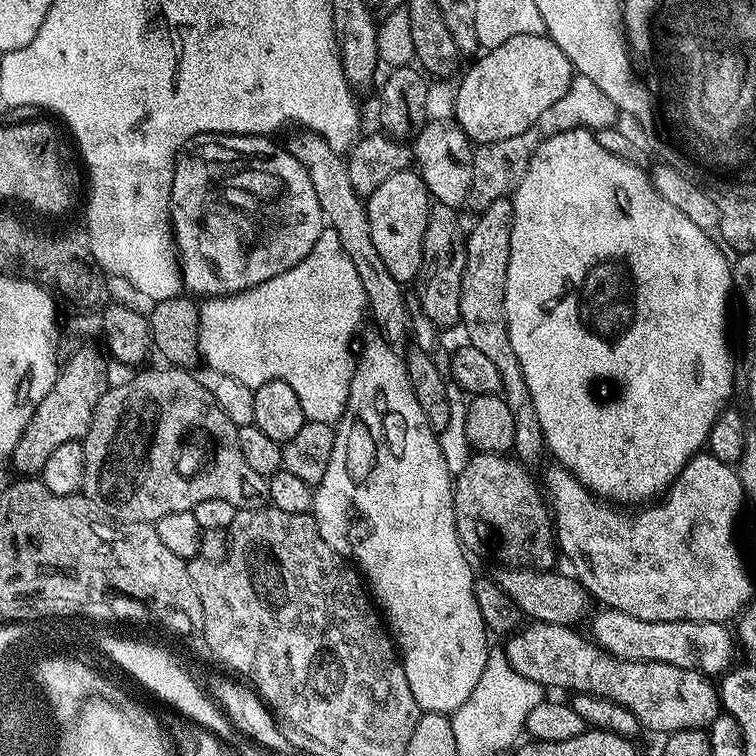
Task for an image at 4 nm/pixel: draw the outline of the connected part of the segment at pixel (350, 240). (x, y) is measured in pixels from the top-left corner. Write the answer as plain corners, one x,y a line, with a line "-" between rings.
307,130
293,131
293,136
286,141
288,152
310,174
310,182
314,186
314,194
318,194
318,202
324,211
327,227
338,234
342,247
350,256
350,261
358,270
358,278
362,278
364,293
368,299
367,311
376,322
381,337
393,346
408,336
408,308
404,305
404,292
401,281
386,270
386,262
382,262
378,249
374,246
374,238
370,238
370,222
365,201
354,190
350,182
348,166
343,155
328,145
327,140

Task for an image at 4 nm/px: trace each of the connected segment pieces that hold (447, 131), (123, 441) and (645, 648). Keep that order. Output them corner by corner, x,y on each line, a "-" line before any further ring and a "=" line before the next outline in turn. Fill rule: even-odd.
429,119
414,137
414,164
428,187
429,197
435,203
460,210
468,203
470,184
474,182
474,145
460,128
448,120
=
145,367
140,370
145,370
145,372
130,377
125,384
116,384
113,388
111,385
102,394
102,398
98,398
98,406
94,410
94,418
90,422
90,430
82,441
86,454
82,495
90,501
97,513
103,514
112,522
154,522
166,514
190,512
194,506
198,506
198,502
206,502
206,498
222,498
222,502
230,502
230,506
234,506
237,510
241,508
258,510
269,507
267,479
262,474
250,470
246,458
242,458
242,450
238,446
238,434
236,433
238,426
234,422
230,422
230,418
226,418
226,414
222,414
222,406
218,406
211,387
207,383
204,385
198,377
191,376
193,373
187,368
163,367
=
605,607
596,617
593,615
591,639
596,645
605,648
623,660
641,660
642,662
666,662
679,668
695,668
709,678
719,677
733,667
732,655
737,655
731,631
724,624
702,622
701,620
675,620
674,622
646,622
634,618
634,614
619,612

